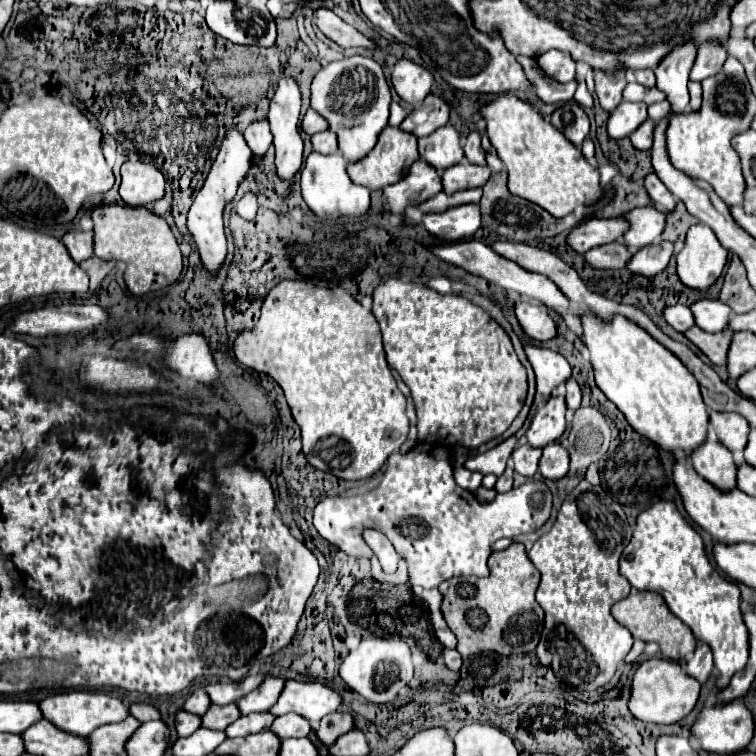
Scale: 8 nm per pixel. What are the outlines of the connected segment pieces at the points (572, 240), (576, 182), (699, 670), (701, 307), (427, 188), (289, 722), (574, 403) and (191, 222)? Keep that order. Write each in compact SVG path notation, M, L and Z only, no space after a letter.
M591 218L589 222L575 226L567 242L575 252L583 254L591 248L617 242L627 230L629 230L629 222L625 218L611 218L611 220Z
M505 94L483 106L481 114L487 120L489 140L509 170L509 192L547 208L555 218L571 214L579 204L595 206L603 198L605 190L599 186L599 170L593 168L581 150L569 144L569 140L565 140L565 136L561 136L561 132L557 132L557 128L527 102Z
M697 644L697 650L693 652L693 658L687 662L685 672L687 676L693 676L699 684L705 684L709 674L713 670L713 654L707 644Z
M707 298L695 302L691 306L691 312L695 316L697 326L703 328L705 332L725 330L731 316L731 308L727 304L723 304L721 300L707 300Z
M419 158L397 184L385 186L383 194L389 202L391 212L401 214L407 206L421 204L423 200L429 200L441 190L443 190L443 184L437 170Z
M285 714L273 720L273 732L277 738L285 740L285 738L303 738L307 736L311 730L309 722L303 716L297 714Z
M569 378L569 380L565 382L565 386L567 386L567 406L569 406L571 410L577 410L577 408L581 406L581 388L579 388L579 384L575 382L575 378Z
M227 128L225 138L221 140L221 146L219 146L219 154L213 160L211 172L189 210L187 228L199 246L203 266L213 274L217 274L217 270L223 266L223 260L227 254L227 242L225 242L225 232L223 232L223 208L225 204L233 200L239 182L247 176L249 160L251 160L251 152L249 152L249 146L245 144L243 132L237 128Z

